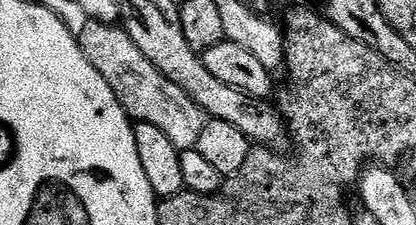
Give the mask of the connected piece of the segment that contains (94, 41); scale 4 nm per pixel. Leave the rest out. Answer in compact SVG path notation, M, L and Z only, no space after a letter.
M89 20L88 25L78 29L78 40L86 59L110 83L110 91L118 99L120 106L128 112L129 118L136 123L150 123L158 127L170 138L170 143L178 150L195 149L198 143L198 135L202 135L206 115L182 91L182 87L174 87L138 47L134 47L134 39L119 24L107 25L105 21Z

